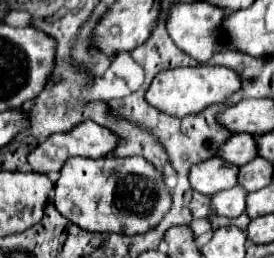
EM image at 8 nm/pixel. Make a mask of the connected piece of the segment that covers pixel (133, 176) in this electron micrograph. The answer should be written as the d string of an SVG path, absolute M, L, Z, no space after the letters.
M140 156L114 158L70 158L54 184L56 210L76 226L92 232L142 234L170 210L170 194L162 182L162 170Z

